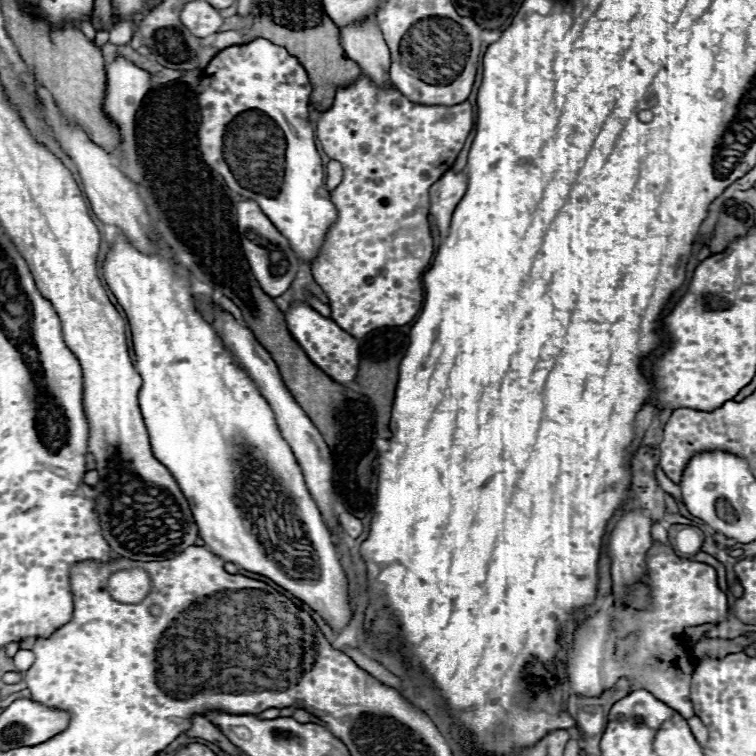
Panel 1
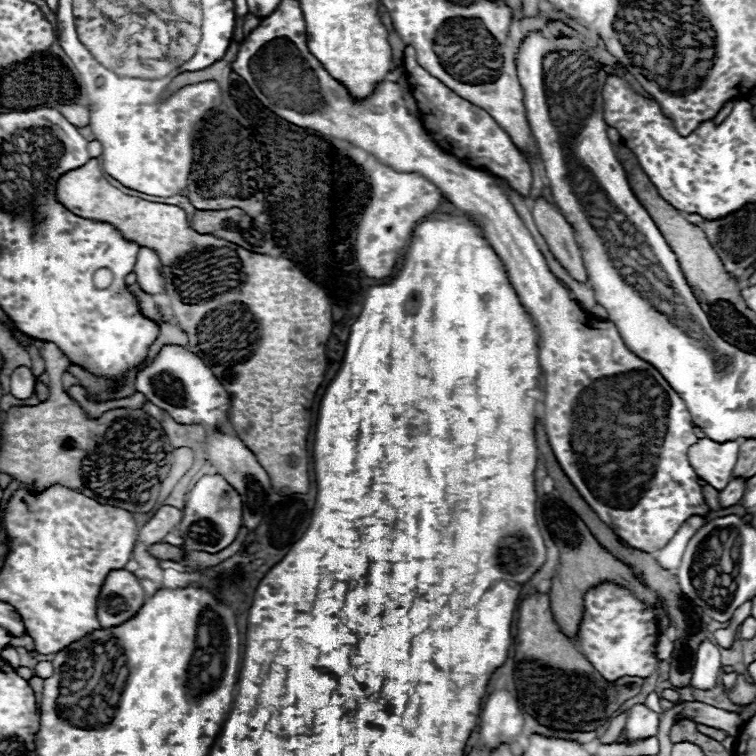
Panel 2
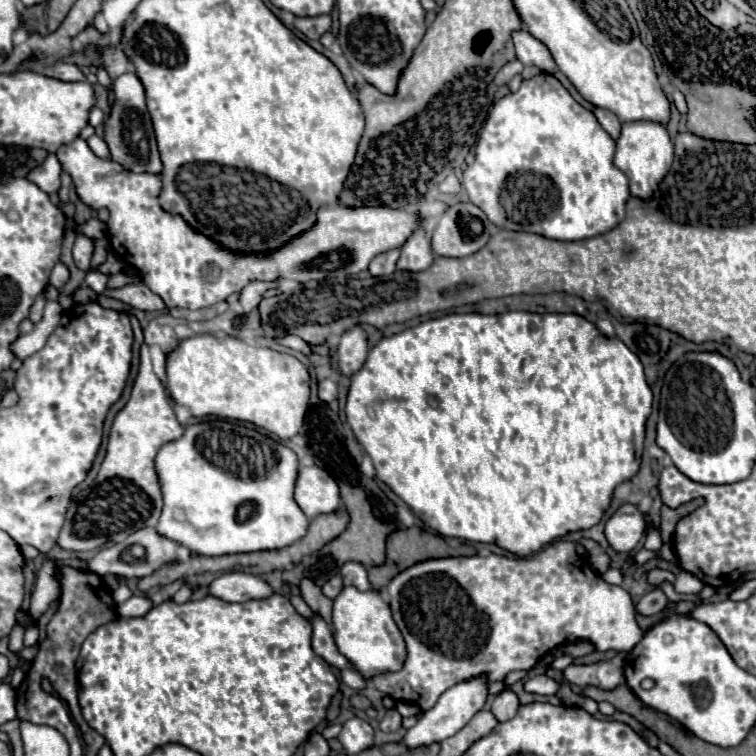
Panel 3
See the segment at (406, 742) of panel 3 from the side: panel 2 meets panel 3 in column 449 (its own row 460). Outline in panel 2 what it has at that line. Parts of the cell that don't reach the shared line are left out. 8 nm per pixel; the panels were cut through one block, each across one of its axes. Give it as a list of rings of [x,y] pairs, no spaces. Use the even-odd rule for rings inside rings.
[[[702,438],[694,446],[690,446],[688,460],[702,480],[706,480],[712,488],[722,490],[732,480],[738,452],[740,442],[736,440],[712,442],[708,438]]]

